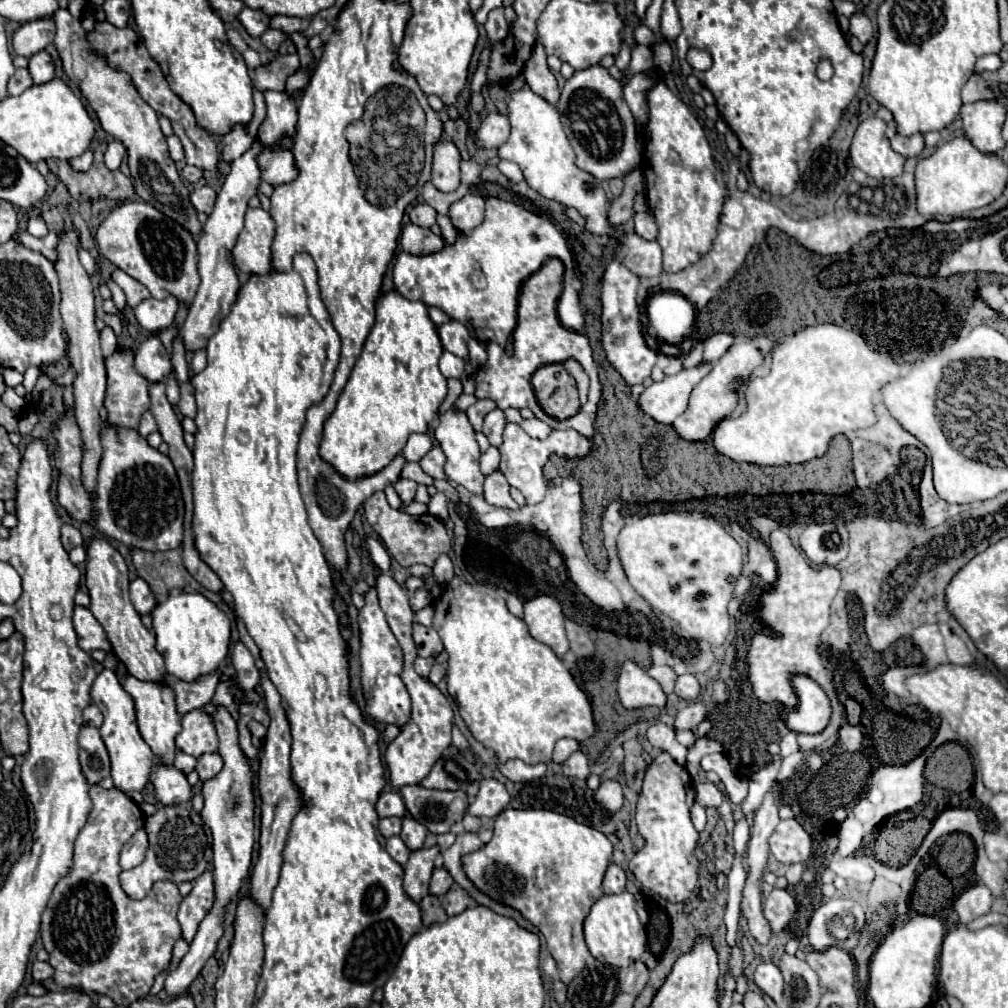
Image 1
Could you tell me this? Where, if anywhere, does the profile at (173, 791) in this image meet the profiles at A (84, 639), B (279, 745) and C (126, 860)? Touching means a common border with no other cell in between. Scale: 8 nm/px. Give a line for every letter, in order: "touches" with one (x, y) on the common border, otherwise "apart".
A: apart
B: apart
C: apart

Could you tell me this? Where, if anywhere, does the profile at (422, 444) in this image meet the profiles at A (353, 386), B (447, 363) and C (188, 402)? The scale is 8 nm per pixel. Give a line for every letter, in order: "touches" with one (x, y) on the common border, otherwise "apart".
A: touches (408, 438)
B: apart
C: apart

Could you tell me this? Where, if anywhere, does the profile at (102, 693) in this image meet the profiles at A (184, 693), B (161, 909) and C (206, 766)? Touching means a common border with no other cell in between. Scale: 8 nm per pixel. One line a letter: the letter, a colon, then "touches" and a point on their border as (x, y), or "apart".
A: apart
B: touches (120, 790)
C: apart

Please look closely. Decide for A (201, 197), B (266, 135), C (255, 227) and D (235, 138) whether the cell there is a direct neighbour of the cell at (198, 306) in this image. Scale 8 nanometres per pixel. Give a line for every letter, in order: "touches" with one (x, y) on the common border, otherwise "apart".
A: touches (214, 203)
B: touches (259, 155)
C: touches (237, 237)
D: touches (244, 152)

